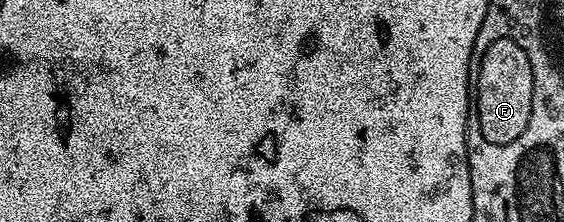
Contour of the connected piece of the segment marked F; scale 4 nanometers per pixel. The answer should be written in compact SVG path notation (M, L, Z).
M503 36L491 44L473 50L469 61L469 85L471 87L471 109L477 113L483 128L483 140L509 142L515 138L527 122L531 122L535 102L535 68L525 52L525 44Z

